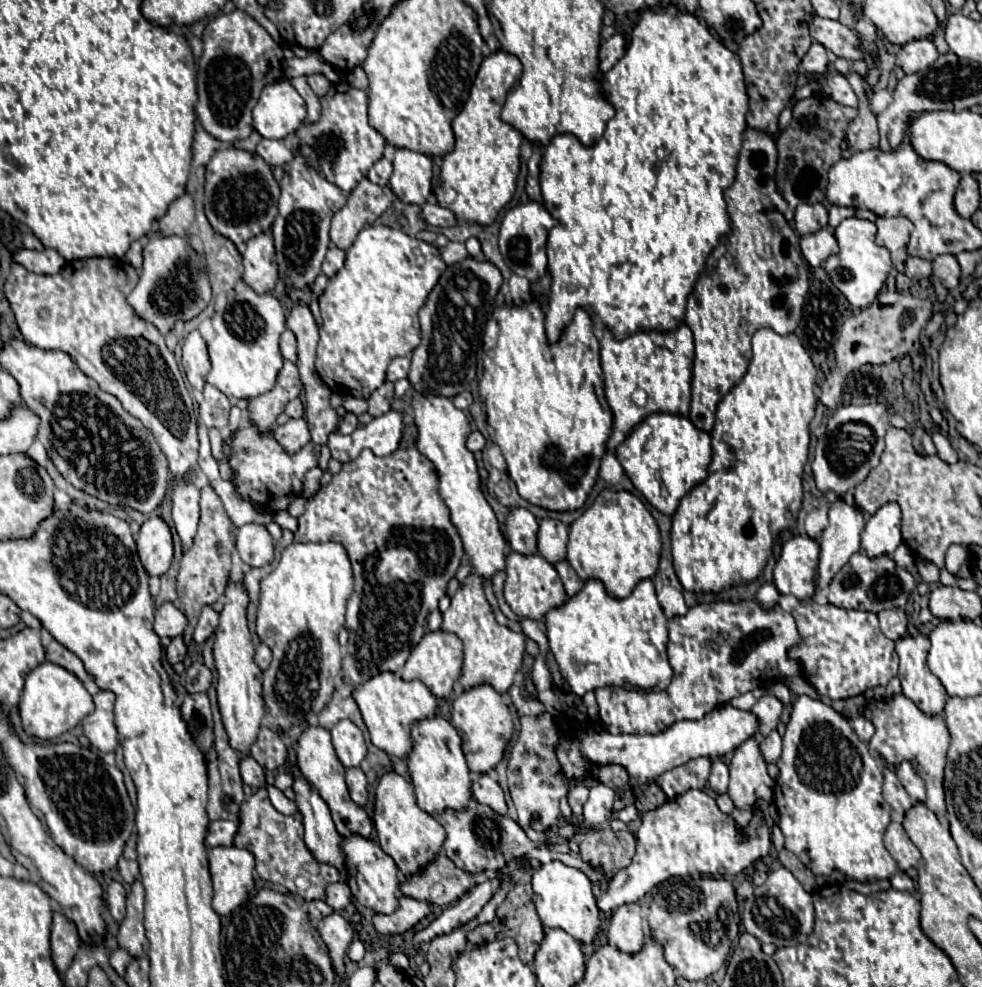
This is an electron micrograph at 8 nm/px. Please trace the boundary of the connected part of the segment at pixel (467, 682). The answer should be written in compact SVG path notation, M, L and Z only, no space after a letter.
M470 574L458 592L452 598L450 608L442 614L442 630L456 634L464 644L464 668L460 676L460 684L464 690L474 686L488 684L498 694L510 690L516 674L522 668L524 658L524 634L512 632L508 626L500 626L492 614L492 608L484 596L482 580L476 574Z

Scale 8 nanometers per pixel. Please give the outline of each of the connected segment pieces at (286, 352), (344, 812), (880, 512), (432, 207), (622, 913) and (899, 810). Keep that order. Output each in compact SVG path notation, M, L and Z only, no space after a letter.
M284 330L280 336L280 352L284 356L284 360L296 362L296 336L292 330Z
M304 728L302 736L298 738L298 748L296 748L296 758L298 758L298 768L304 776L304 780L320 794L320 798L328 804L330 812L332 812L332 820L336 824L336 830L342 836L364 836L368 838L372 834L372 820L368 818L366 810L360 808L356 802L352 802L346 782L344 782L344 766L342 762L338 762L338 756L334 752L332 746L332 738L330 732L324 728Z
M886 502L886 506L880 506L868 518L862 532L862 550L874 558L892 554L900 542L900 506L896 502Z
M424 204L422 206L422 218L430 226L456 226L456 216L452 210L442 208L440 204Z
M624 904L614 910L608 930L608 942L624 954L636 954L642 950L646 936L638 904Z
M884 768L884 798L898 816L904 816L914 806L912 798L906 794L904 786L890 768Z

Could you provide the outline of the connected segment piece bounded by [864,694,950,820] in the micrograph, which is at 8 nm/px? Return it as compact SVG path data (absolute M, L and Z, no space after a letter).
M896 694L892 698L874 700L866 706L864 716L874 724L876 734L870 738L870 748L880 754L890 768L896 768L900 762L910 760L916 766L916 772L926 782L928 790L928 808L944 820L946 816L946 804L944 804L944 764L946 764L946 750L950 744L950 734L946 730L946 722L942 716L928 716L918 710L918 706L906 698L904 694Z

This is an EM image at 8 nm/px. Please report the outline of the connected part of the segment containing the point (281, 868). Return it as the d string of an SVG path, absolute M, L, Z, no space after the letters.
M258 788L250 798L242 802L240 810L240 824L238 834L234 838L234 846L246 848L256 858L256 872L264 882L270 882L272 886L284 888L290 894L302 896L306 902L310 900L324 900L326 898L326 884L340 882L340 874L336 868L318 862L312 852L304 844L304 826L302 826L302 814L280 814L270 798L266 788Z

